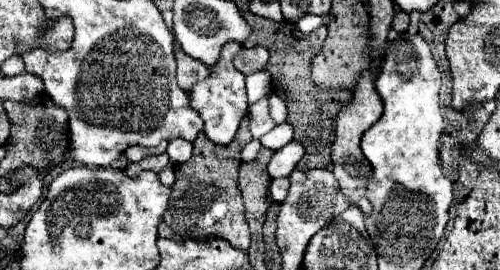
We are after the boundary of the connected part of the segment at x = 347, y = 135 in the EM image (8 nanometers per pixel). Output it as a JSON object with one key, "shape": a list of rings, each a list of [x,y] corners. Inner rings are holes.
{"shape":[[[372,69],[368,73],[364,73],[356,85],[356,93],[352,97],[352,101],[338,113],[338,123],[336,123],[336,141],[332,145],[332,171],[340,183],[342,193],[348,197],[348,201],[356,207],[360,207],[360,211],[368,217],[372,211],[372,203],[366,197],[368,191],[368,179],[372,175],[372,165],[370,161],[364,157],[362,149],[360,149],[360,139],[364,135],[366,129],[370,129],[378,119],[382,117],[382,99],[374,89],[374,77],[372,77]]]}

